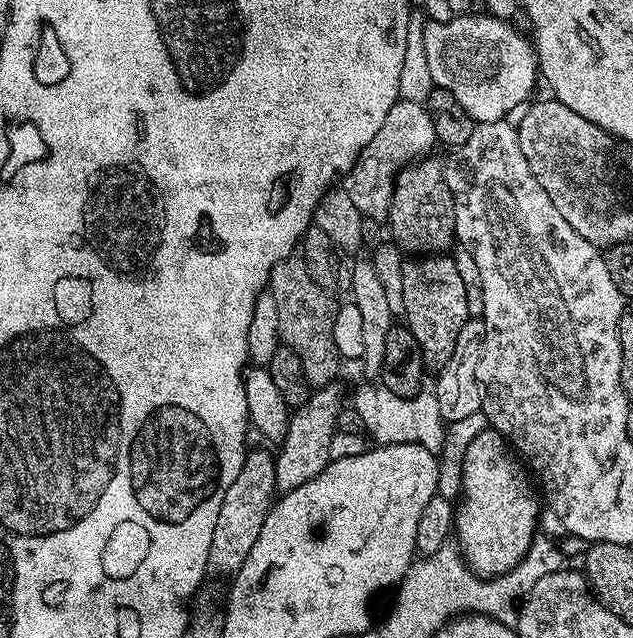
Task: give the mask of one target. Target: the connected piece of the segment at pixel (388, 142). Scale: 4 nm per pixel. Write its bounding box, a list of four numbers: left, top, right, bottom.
[341,99,437,220]

